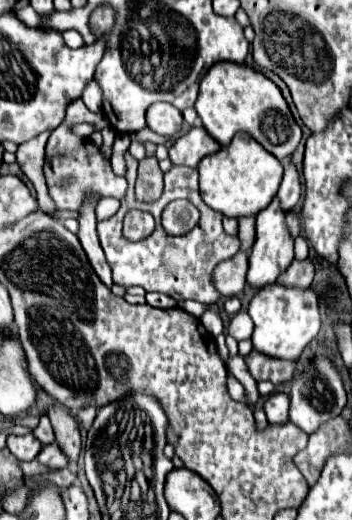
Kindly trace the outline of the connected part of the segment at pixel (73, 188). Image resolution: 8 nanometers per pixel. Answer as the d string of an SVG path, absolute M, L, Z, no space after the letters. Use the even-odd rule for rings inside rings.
M83 100L71 102L69 108L67 108L65 122L59 128L55 128L49 136L49 142L47 142L47 148L45 148L45 166L43 166L51 200L55 202L55 206L59 210L73 210L73 212L77 212L81 208L83 196L87 192L97 192L101 196L113 196L113 198L123 198L125 192L127 192L127 180L113 174L111 164L103 160L99 148L89 138L79 138L79 136L71 134L69 128L77 122L87 122L95 128L105 128L107 126L105 116L91 112L83 104Z

